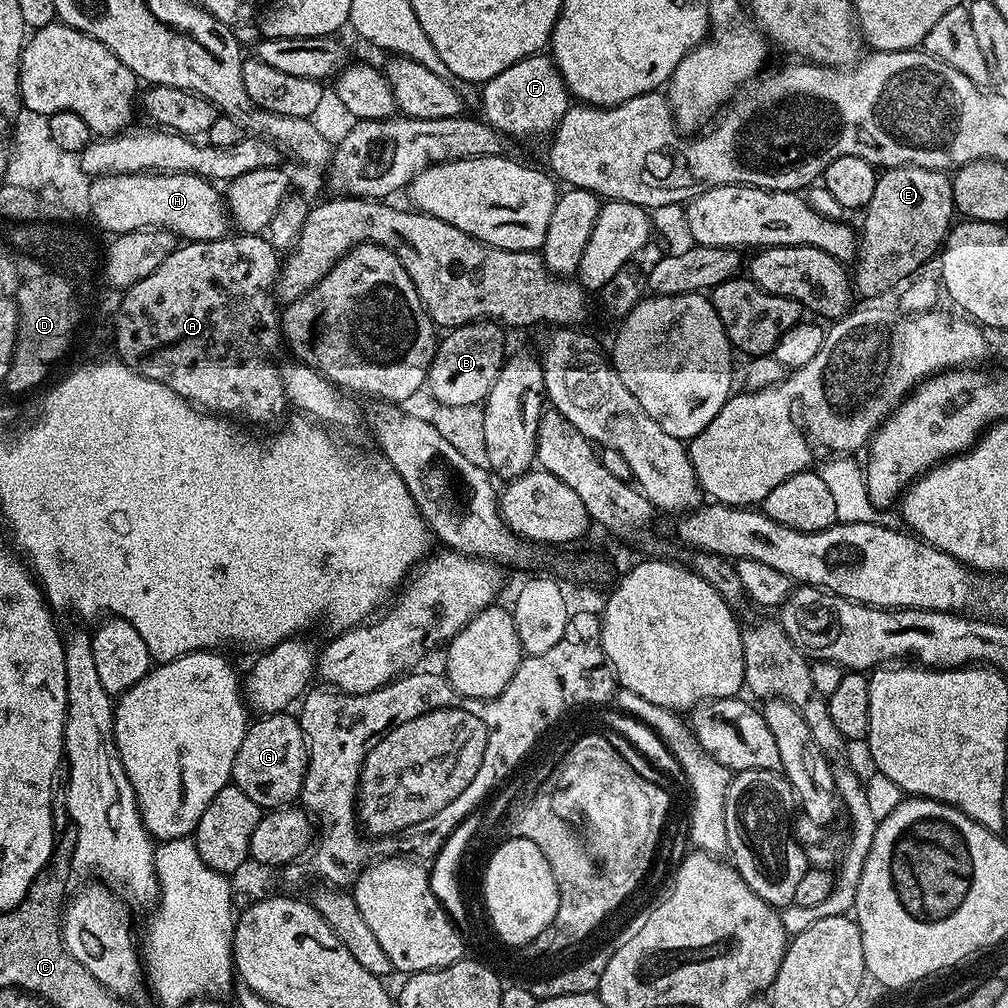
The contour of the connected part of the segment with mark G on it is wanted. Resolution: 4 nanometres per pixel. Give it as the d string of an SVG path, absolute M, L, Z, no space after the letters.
M274 712L261 715L249 723L246 734L242 738L242 746L238 746L238 754L234 758L231 783L236 784L238 790L242 790L242 794L254 798L254 802L261 810L283 808L291 805L299 797L307 769L308 741L304 738L299 719L292 714Z

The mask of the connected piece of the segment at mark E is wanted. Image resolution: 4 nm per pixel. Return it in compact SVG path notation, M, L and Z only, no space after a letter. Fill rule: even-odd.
M914 164L881 171L876 178L874 198L870 198L868 207L863 209L862 216L864 216L864 232L862 228L862 239L859 241L858 255L854 261L856 272L854 268L850 279L859 295L861 292L864 296L880 296L883 292L890 291L892 287L895 289L913 274L919 273L923 269L920 267L931 256L933 259L939 253L944 238L954 223L952 181L949 173L935 168L919 168Z

